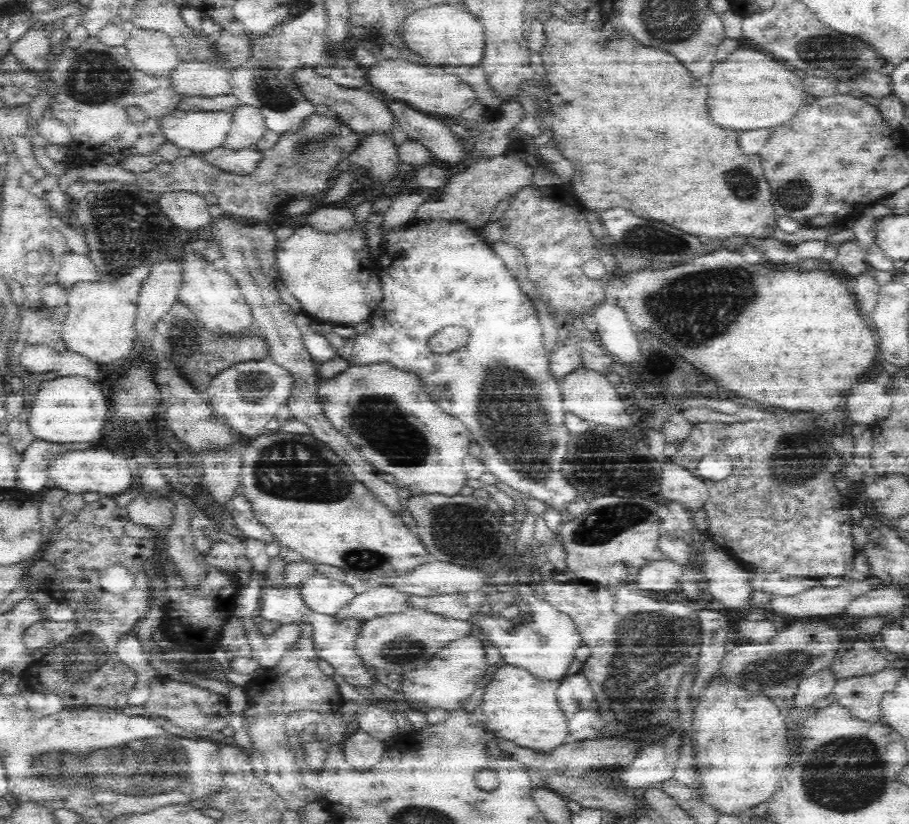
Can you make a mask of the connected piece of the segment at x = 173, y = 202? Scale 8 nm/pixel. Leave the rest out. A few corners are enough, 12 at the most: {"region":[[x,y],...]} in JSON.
{"region":[[193,192],[156,195],[158,210],[174,226],[209,224],[208,204]]}

